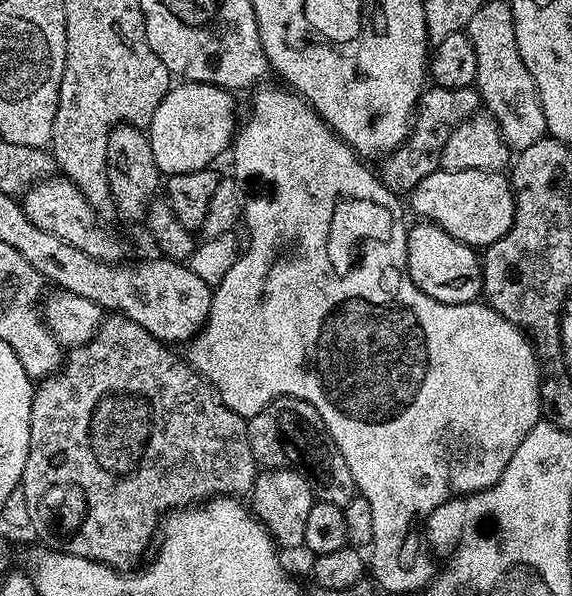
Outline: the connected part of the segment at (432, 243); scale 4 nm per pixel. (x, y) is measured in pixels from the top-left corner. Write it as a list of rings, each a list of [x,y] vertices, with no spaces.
[[[430,221],[416,222],[416,227],[412,226],[407,232],[407,272],[411,280],[421,288],[426,295],[433,297],[437,301],[442,303],[448,303],[449,305],[457,305],[458,303],[474,303],[480,298],[483,290],[483,269],[481,266],[480,256],[477,254],[476,248],[465,245],[461,241],[457,241],[449,233],[445,233],[436,223]]]

